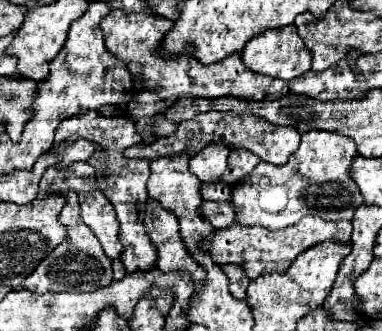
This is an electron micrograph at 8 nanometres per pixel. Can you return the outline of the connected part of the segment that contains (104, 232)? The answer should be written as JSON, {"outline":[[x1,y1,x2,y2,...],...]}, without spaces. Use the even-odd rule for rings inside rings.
{"outline":[[77,162,67,168,59,169,50,167,46,170,43,179,41,179,41,191,59,191,65,193,67,189,75,189,75,193,79,195,79,203,81,203,81,217,85,221,85,225,89,225,93,229,93,233,97,235,97,239,103,245,103,251,107,253,109,259,115,259,123,253,123,245,119,245,119,221,115,217,115,209,111,205,111,201,107,201,107,197,103,193,99,193,97,181,95,179,95,169,87,162]]}

